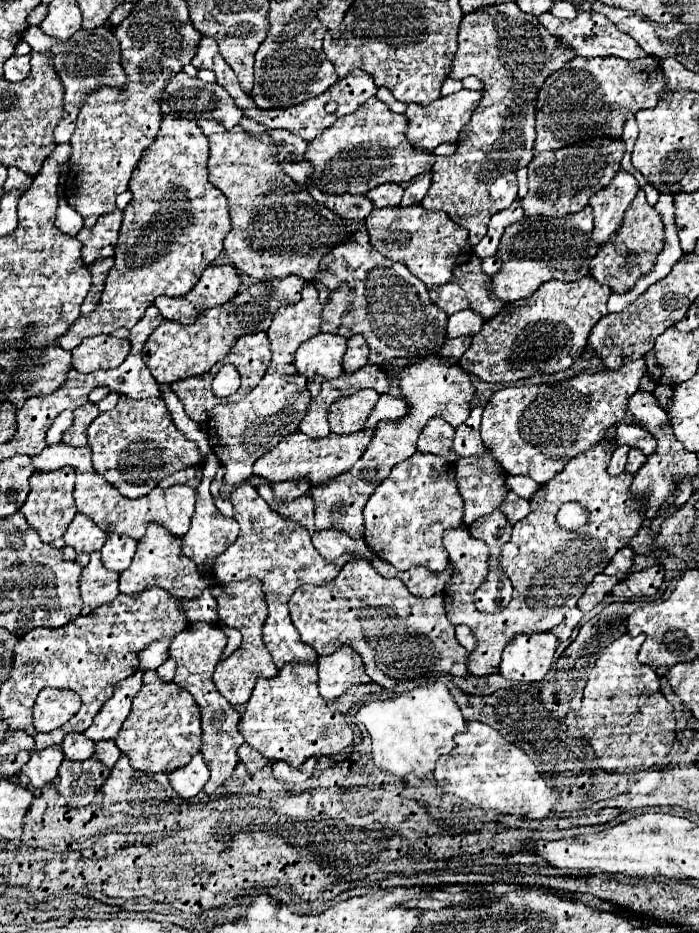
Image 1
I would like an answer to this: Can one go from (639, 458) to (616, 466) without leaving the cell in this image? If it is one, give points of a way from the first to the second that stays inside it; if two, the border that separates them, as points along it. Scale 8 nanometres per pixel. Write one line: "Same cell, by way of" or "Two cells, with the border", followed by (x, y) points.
Two cells, with the border (625, 471), (627, 457), (631, 449)

